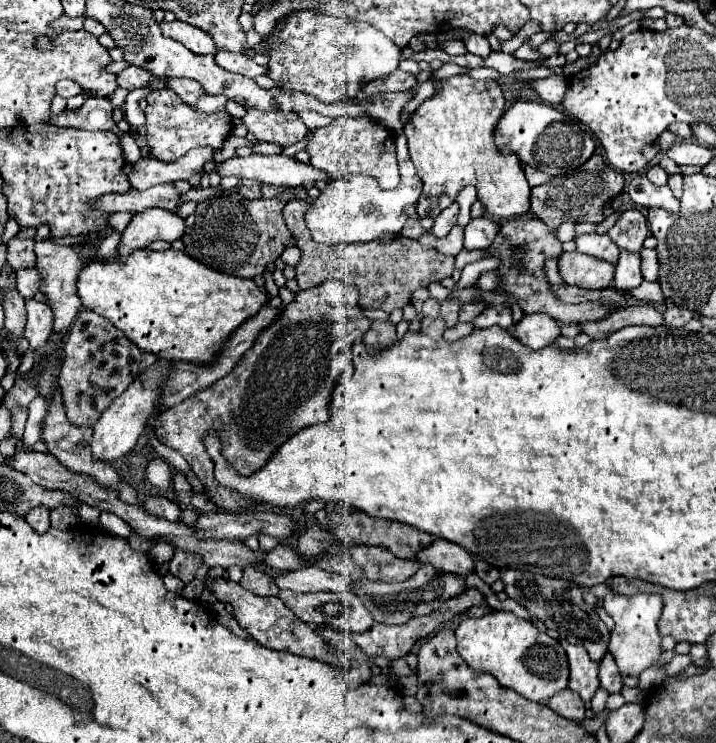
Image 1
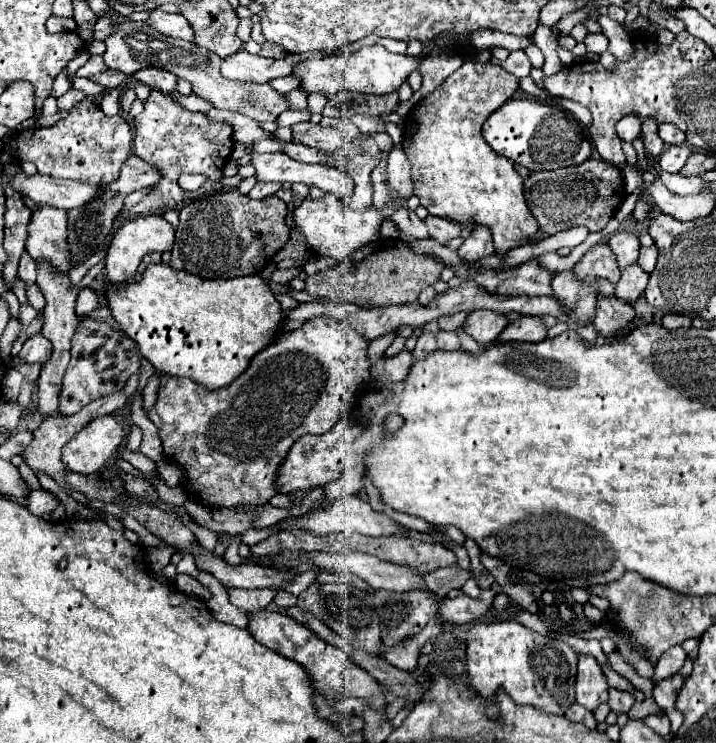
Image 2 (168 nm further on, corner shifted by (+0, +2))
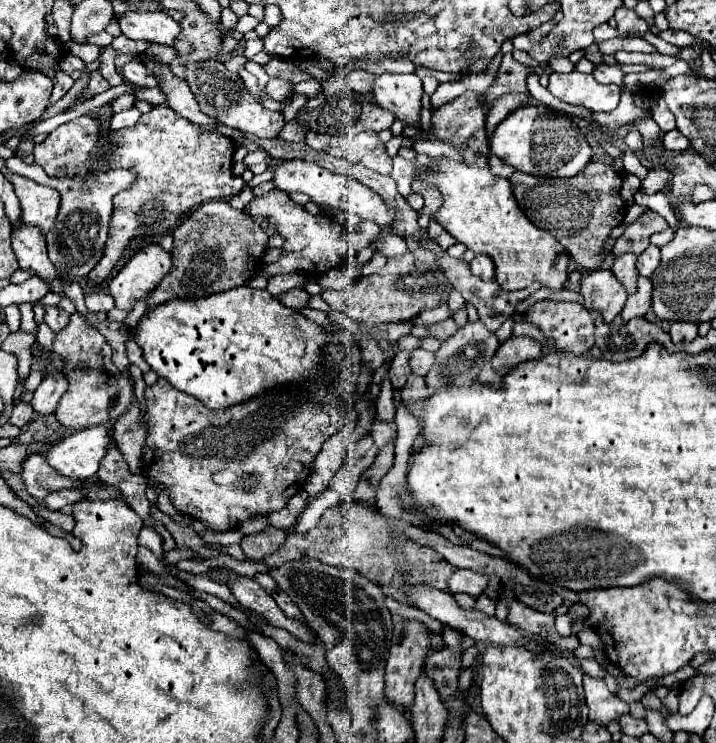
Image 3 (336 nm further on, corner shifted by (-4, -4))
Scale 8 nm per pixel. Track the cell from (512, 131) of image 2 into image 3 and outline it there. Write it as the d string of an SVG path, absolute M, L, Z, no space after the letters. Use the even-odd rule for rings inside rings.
M519 106L517 110L513 110L505 120L501 120L493 132L493 136L489 138L489 146L491 152L501 158L505 164L513 166L519 172L525 174L535 174L535 176L575 176L579 174L589 162L591 162L591 146L585 138L585 134L579 130L579 126L565 114L559 112L551 112L545 106Z

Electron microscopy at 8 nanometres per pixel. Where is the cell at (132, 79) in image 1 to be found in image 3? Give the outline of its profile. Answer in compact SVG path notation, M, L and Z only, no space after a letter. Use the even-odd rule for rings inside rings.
M93 70L89 72L89 86L87 86L87 94L89 96L95 96L95 94L101 94L105 90L109 90L109 82L99 74L99 70Z

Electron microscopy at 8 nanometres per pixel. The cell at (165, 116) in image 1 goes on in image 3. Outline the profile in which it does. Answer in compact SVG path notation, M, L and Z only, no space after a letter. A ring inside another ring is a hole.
M165 104L151 108L133 128L111 132L109 140L113 144L113 154L103 154L103 168L133 168L137 170L137 180L131 190L115 196L105 252L89 274L89 280L95 284L101 284L109 276L131 238L159 238L165 230L177 226L179 218L193 208L203 202L235 196L245 186L243 178L231 172L235 152L233 140L217 132L201 130Z

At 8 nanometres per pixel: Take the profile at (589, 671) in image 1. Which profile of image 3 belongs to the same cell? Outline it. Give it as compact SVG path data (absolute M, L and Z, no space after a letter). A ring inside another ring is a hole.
M583 674L585 700L589 706L589 720L605 726L611 720L617 720L621 714L629 712L629 706L615 694L609 692L603 678L593 678Z

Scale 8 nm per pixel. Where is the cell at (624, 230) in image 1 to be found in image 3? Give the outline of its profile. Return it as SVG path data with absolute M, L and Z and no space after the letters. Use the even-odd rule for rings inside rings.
M621 254L615 258L615 264L613 264L613 274L617 276L617 280L627 288L627 292L633 292L635 290L635 282L637 282L637 256L635 254Z

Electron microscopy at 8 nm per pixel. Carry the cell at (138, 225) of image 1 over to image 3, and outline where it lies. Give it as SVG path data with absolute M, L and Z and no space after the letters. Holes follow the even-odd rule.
M155 242L139 248L109 284L115 306L121 310L131 310L135 302L153 290L169 270L171 252L163 250Z

